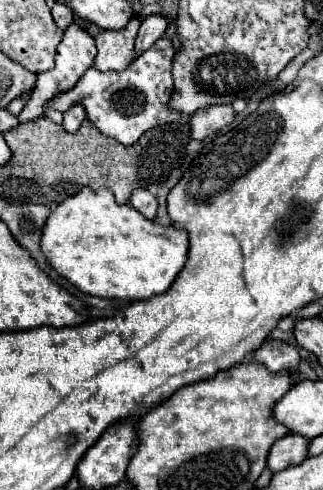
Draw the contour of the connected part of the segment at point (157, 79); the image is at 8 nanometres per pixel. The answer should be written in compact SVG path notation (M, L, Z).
M160 38L156 40L154 48L146 50L122 72L98 72L96 68L90 68L72 90L60 92L58 96L48 100L44 104L44 112L66 112L70 106L80 102L84 104L88 118L100 132L110 138L116 138L122 144L134 144L146 130L164 126L180 118L180 112L168 108L168 98L172 94L174 84L170 74L174 52L176 50L172 42L168 38Z

